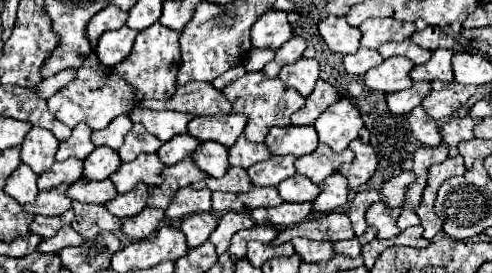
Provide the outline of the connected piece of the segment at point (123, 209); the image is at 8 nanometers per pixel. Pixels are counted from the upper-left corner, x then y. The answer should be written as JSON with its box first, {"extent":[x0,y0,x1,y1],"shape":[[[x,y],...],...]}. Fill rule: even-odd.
{"extent":[105,183,147,217],"shape":[[[139,183],[133,191],[125,195],[117,195],[113,201],[105,203],[107,211],[117,217],[133,217],[147,205],[147,185]]]}

